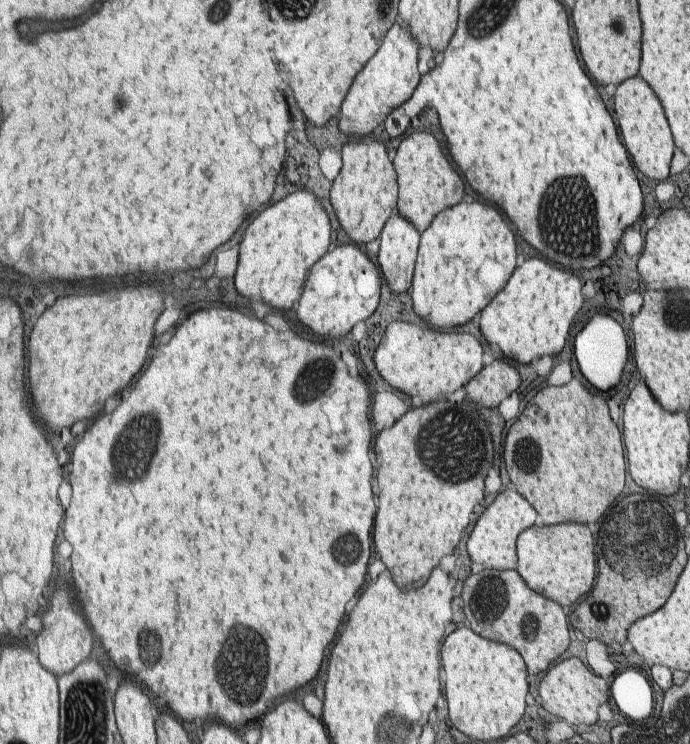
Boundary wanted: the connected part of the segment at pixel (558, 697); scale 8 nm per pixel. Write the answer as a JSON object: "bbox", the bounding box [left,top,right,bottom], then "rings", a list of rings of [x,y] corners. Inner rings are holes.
{"bbox":[538,657,610,726],"rings":[[[571,657],[552,666],[538,686],[538,702],[550,712],[567,720],[572,726],[590,726],[598,720],[598,706],[608,702],[610,688],[604,677],[596,676],[580,659]]]}

